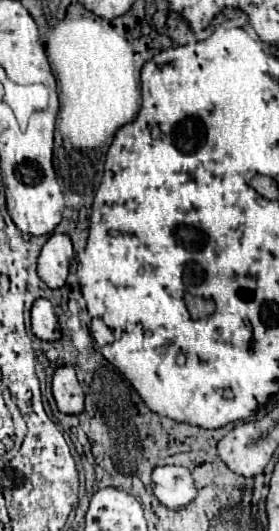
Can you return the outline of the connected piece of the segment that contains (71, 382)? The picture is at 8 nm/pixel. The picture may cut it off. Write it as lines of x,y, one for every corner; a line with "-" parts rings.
61,366
53,374
53,398
59,412
81,414
83,412
83,390
77,382
73,366

